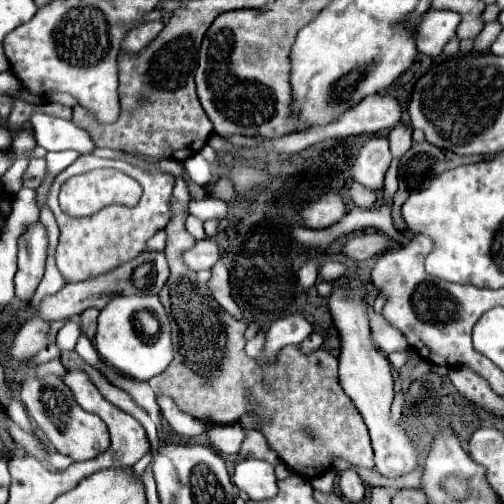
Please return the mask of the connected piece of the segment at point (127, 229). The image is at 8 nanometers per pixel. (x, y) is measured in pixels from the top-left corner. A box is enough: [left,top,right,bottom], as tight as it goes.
[47,155,175,283]

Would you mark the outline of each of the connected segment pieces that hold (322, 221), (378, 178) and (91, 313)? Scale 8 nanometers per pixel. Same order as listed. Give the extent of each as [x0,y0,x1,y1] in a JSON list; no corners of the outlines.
[[301,195,345,229],[345,137,391,191],[79,309,99,341]]

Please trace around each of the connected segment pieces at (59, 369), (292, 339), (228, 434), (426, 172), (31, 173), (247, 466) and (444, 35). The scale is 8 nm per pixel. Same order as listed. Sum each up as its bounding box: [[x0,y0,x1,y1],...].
[[39,359,67,377],[257,315,313,361],[205,425,245,455],[393,141,481,231],[23,159,45,189],[233,459,277,499],[415,11,459,55]]

